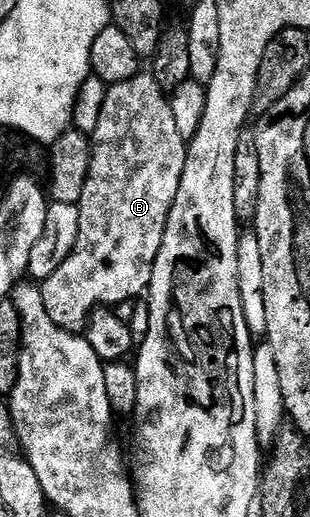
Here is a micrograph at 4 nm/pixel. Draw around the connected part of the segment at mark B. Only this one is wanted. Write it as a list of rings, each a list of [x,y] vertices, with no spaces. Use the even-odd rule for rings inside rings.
[[[141,73],[126,83],[113,83],[107,88],[104,108],[101,111],[100,124],[96,131],[90,135],[90,142],[92,144],[92,165],[88,174],[88,180],[86,181],[86,189],[82,193],[78,204],[81,215],[78,242],[74,252],[67,257],[61,267],[49,279],[43,280],[42,283],[44,300],[46,301],[46,313],[50,313],[50,317],[54,317],[54,321],[62,329],[77,333],[85,330],[93,311],[111,308],[113,305],[116,305],[112,303],[124,303],[127,299],[138,298],[139,295],[141,298],[147,292],[149,285],[152,283],[156,258],[162,249],[162,237],[166,233],[170,209],[178,197],[182,173],[186,169],[186,161],[188,160],[188,143],[182,137],[182,133],[178,133],[178,121],[174,121],[172,100],[166,94],[164,88],[161,87],[156,76],[151,73]]]

